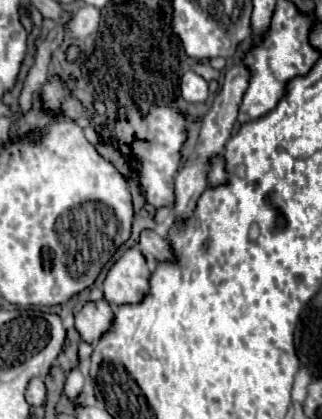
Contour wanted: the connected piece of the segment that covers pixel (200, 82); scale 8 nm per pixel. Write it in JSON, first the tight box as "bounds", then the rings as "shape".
{"bounds":[180,70,208,102],"shape":[[[192,70],[184,72],[180,90],[182,90],[182,98],[186,102],[204,102],[208,98],[208,82]]]}

